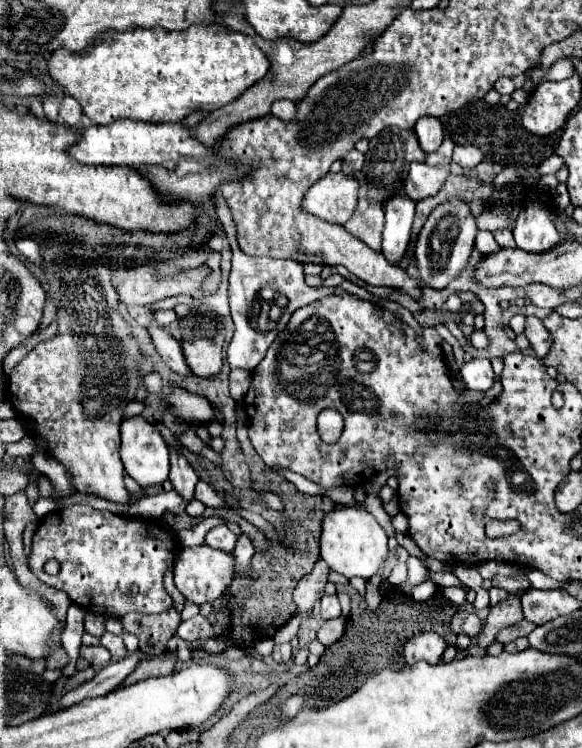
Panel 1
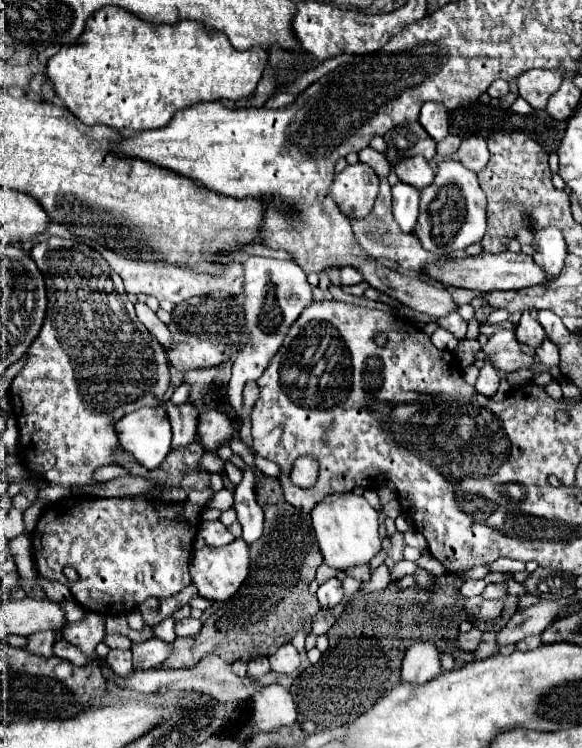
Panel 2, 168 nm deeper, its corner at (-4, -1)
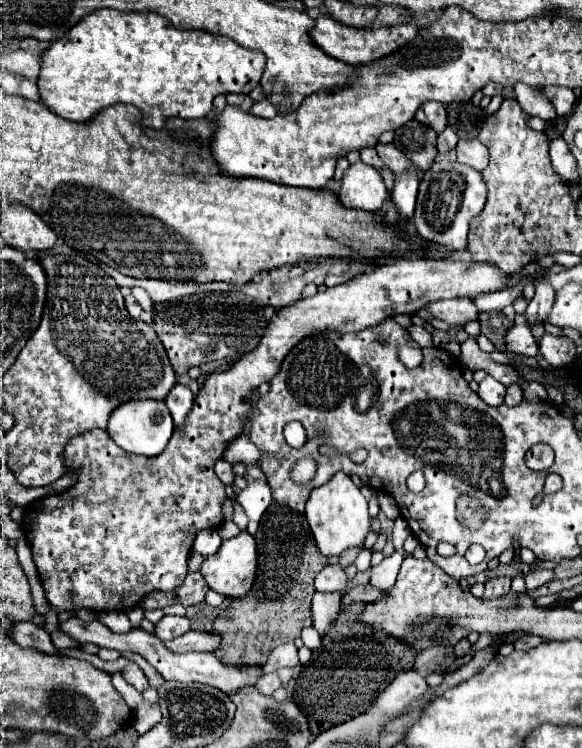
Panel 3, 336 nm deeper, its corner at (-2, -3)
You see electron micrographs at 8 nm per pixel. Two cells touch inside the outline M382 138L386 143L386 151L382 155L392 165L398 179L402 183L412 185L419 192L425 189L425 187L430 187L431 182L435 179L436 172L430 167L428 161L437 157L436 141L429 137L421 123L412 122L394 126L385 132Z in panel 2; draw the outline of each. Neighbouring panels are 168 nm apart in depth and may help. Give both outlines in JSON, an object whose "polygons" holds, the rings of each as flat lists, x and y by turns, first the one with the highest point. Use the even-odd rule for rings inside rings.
{"polygons":[[[412,122,397,125,382,135,386,151,382,153,392,167,398,166,402,159,423,156,432,160,436,156,436,141,431,139,421,123]],[[415,155,415,157,402,159,402,162,394,166,393,170,402,183,412,185,420,192,425,187,430,187,431,182,435,179,436,172,430,167,428,161,423,156]]]}

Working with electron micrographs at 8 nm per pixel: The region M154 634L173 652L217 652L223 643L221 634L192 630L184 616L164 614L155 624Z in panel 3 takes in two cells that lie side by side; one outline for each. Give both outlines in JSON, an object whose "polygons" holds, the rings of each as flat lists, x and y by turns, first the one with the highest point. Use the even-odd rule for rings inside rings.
{"polygons":[[[164,614,163,618,155,624,154,634,165,642,181,637,190,630,192,627,187,617]],[[187,631,181,637,164,642,173,652,217,652,223,643,221,634,215,632]]]}

